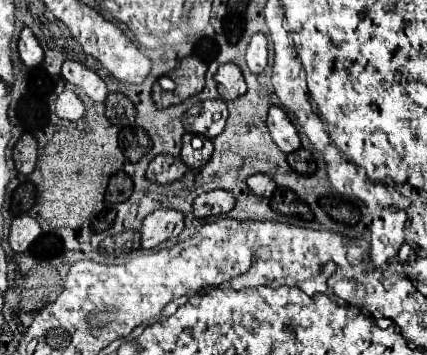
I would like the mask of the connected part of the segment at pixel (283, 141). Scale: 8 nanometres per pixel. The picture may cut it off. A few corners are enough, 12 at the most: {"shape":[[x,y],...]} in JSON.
{"shape":[[277,105],[269,109],[267,127],[283,153],[301,147],[291,119]]}

